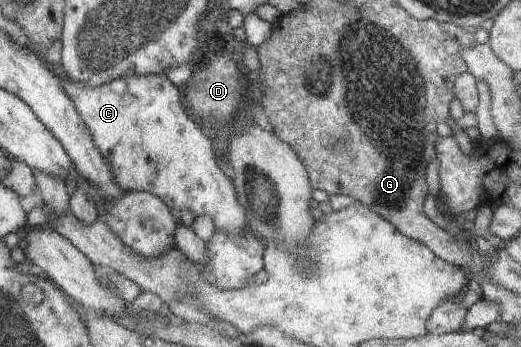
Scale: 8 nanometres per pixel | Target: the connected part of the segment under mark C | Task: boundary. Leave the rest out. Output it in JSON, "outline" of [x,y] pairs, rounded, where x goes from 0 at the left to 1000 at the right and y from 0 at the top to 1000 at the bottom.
{"outline":[[[117,202],[104,205],[111,216],[113,239],[119,259],[131,274],[131,282],[142,297],[144,314],[157,337],[159,354],[169,366],[180,415],[188,424],[188,432],[198,444],[200,461],[213,484],[213,499],[221,513],[221,522],[236,542],[238,553],[251,556],[253,550],[280,550],[303,571],[311,573],[311,582],[324,599],[344,599],[365,605],[370,622],[376,628],[390,617],[399,617],[407,628],[415,660],[430,660],[432,666],[445,666],[451,671],[461,660],[472,654],[474,625],[470,622],[470,605],[455,573],[451,550],[451,533],[445,519],[434,507],[434,501],[418,481],[409,418],[405,415],[405,389],[392,375],[369,334],[357,317],[353,305],[353,288],[349,285],[349,265],[342,259],[328,231],[317,213],[311,216],[253,216],[248,222],[234,222],[217,231],[215,236],[192,245],[190,251],[169,254],[152,236],[134,233],[129,219],[123,219]]]}

